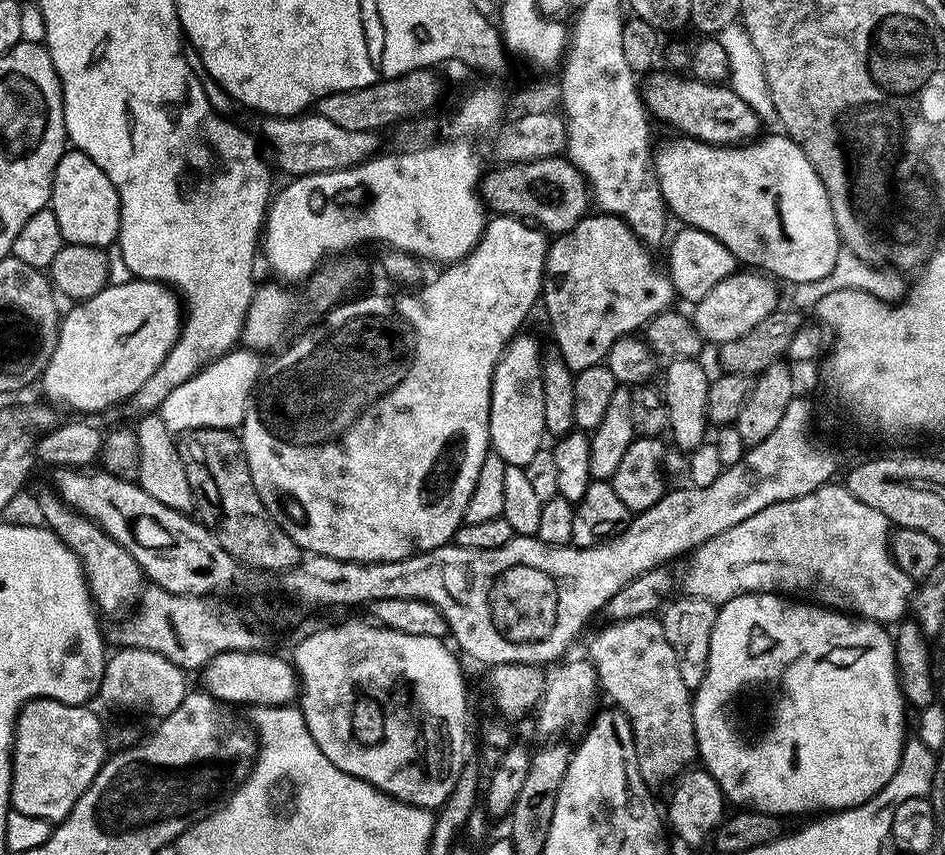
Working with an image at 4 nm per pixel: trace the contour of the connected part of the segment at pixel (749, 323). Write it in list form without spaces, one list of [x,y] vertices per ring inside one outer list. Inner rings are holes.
[[[737,270],[732,275],[722,278],[718,286],[714,286],[698,301],[695,301],[690,319],[696,325],[698,334],[709,345],[719,346],[731,342],[734,338],[742,338],[742,334],[758,326],[762,318],[777,311],[780,292],[777,281],[756,270]]]

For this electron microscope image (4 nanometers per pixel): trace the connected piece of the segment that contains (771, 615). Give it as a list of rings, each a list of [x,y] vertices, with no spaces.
[[[746,592],[742,596],[736,596],[733,600],[727,600],[719,605],[716,621],[714,622],[714,630],[710,634],[710,654],[708,655],[708,665],[706,666],[706,674],[702,678],[702,682],[694,689],[692,697],[692,713],[694,714],[694,730],[696,731],[696,750],[698,760],[703,771],[708,772],[716,779],[716,784],[722,790],[725,801],[729,805],[735,806],[740,810],[751,810],[753,812],[765,812],[771,816],[779,816],[787,818],[787,816],[800,816],[803,812],[816,812],[812,814],[835,814],[845,808],[857,808],[859,804],[866,802],[870,798],[874,798],[890,778],[894,776],[894,770],[898,770],[900,759],[904,753],[904,745],[906,737],[904,737],[904,708],[906,709],[906,701],[904,692],[900,689],[900,679],[896,673],[896,646],[893,637],[890,635],[889,629],[883,624],[877,624],[873,621],[863,618],[853,618],[851,615],[843,612],[835,611],[831,608],[817,606],[811,602],[797,602],[792,598],[785,598],[780,594],[770,592]]]

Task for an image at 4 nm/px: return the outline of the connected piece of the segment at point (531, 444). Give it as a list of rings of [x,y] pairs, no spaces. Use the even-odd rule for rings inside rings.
[[[517,334],[504,348],[500,360],[495,361],[496,369],[492,372],[492,389],[486,392],[486,408],[488,404],[488,436],[492,439],[491,451],[502,457],[505,464],[514,468],[524,468],[538,454],[546,440],[544,423],[546,417],[542,414],[542,344],[532,336]]]

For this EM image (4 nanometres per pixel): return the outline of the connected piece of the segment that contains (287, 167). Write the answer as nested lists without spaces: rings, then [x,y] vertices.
[[[319,114],[298,116],[270,116],[261,119],[259,135],[264,135],[263,143],[268,143],[267,151],[272,151],[271,159],[276,159],[275,167],[285,172],[285,177],[309,176],[319,172],[333,172],[371,160],[381,151],[380,136],[366,130],[346,130],[322,118]]]

